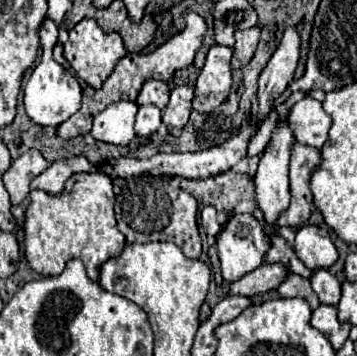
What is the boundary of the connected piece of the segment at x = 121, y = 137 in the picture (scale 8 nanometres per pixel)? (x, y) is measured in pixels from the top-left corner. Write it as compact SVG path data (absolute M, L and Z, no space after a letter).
M116 102L116 118L94 118L92 136L98 142L128 146L134 138L134 118L138 106L134 102Z

